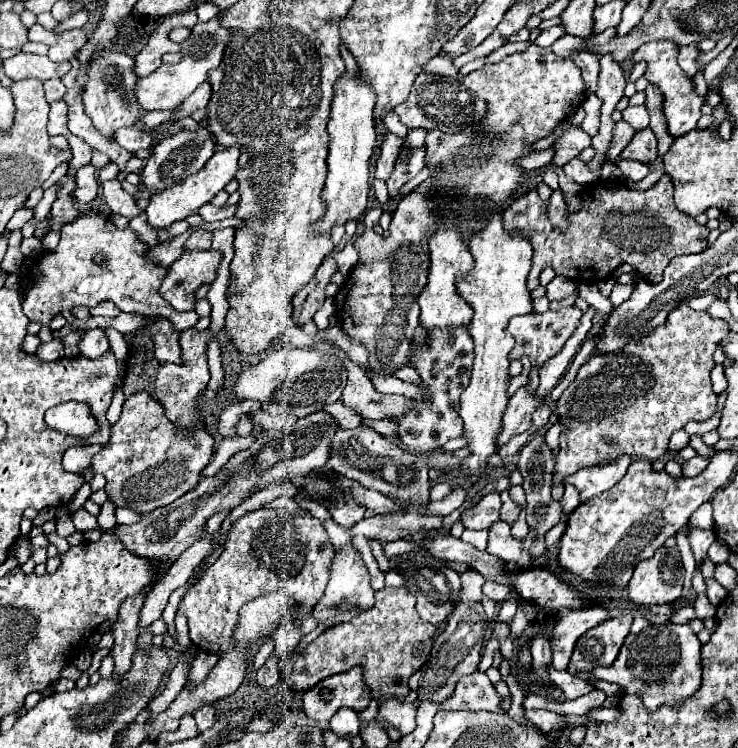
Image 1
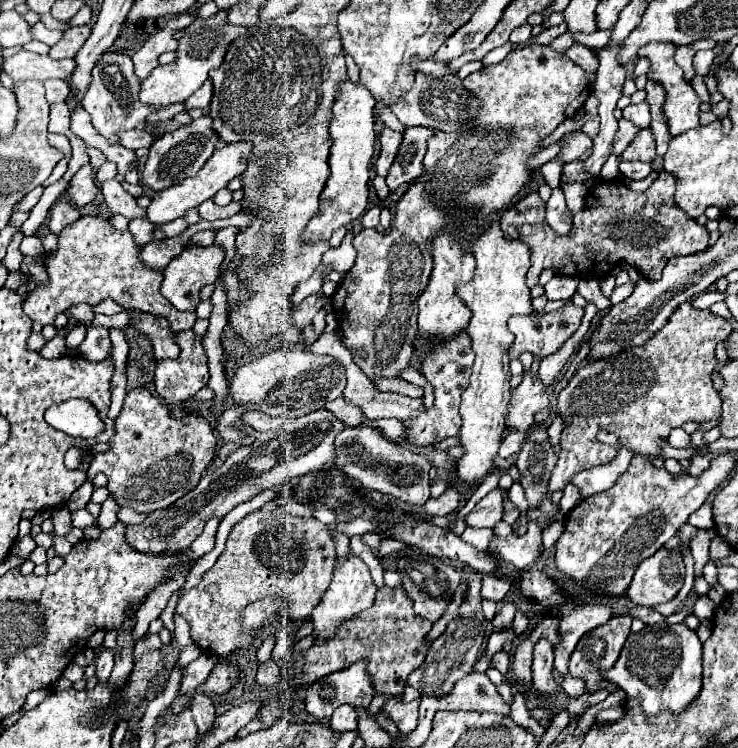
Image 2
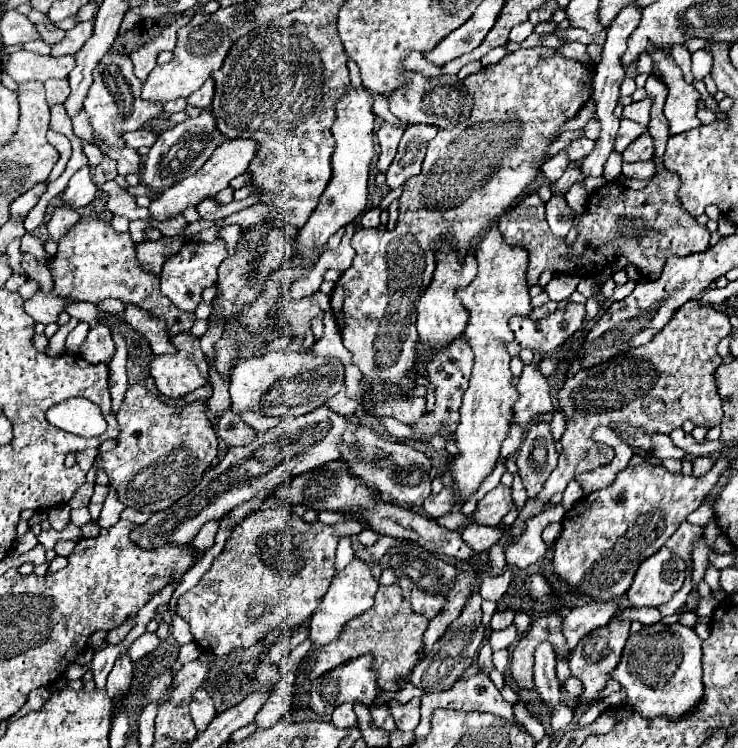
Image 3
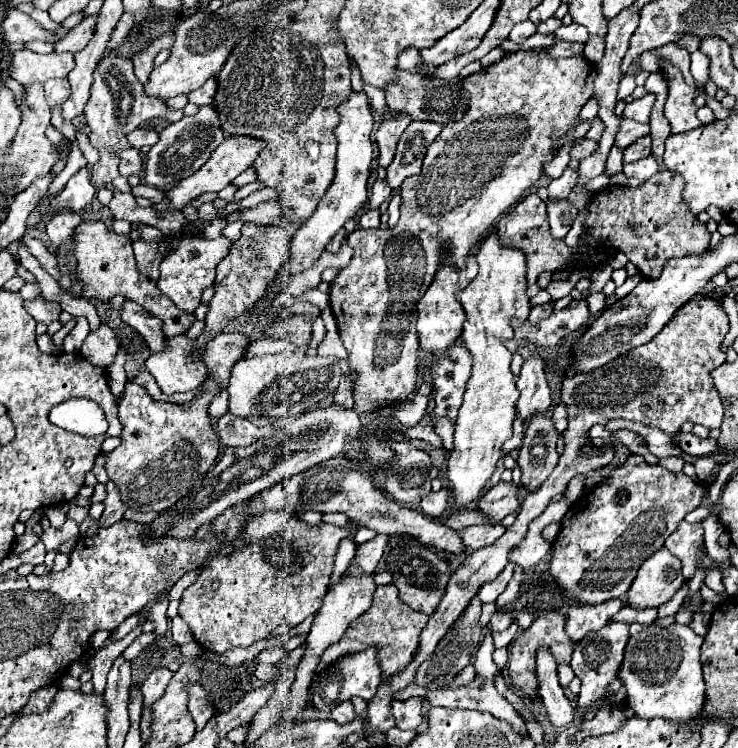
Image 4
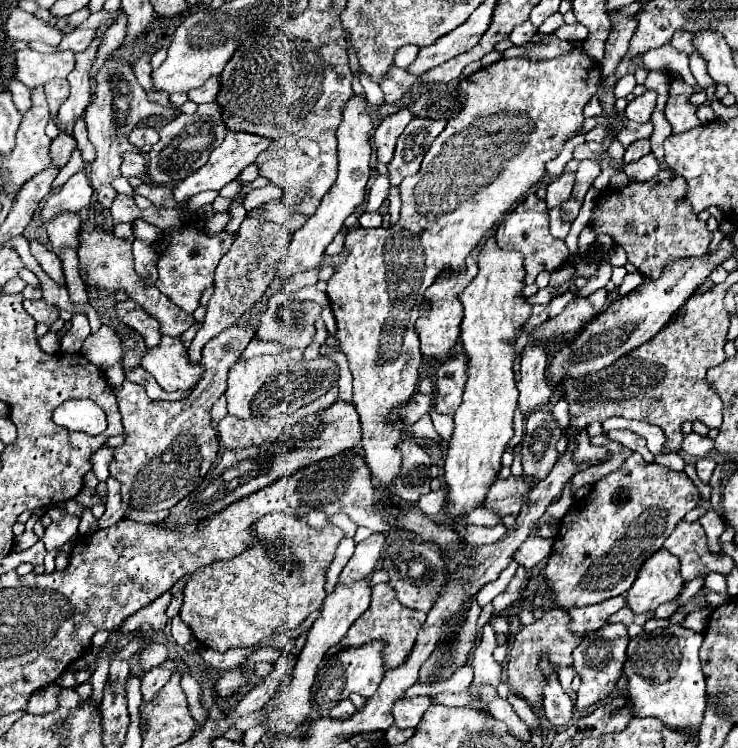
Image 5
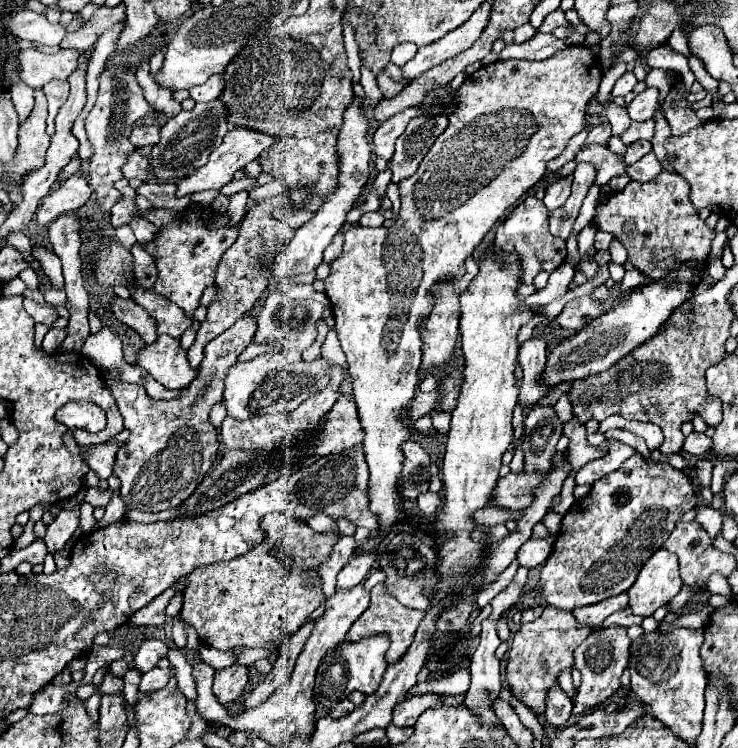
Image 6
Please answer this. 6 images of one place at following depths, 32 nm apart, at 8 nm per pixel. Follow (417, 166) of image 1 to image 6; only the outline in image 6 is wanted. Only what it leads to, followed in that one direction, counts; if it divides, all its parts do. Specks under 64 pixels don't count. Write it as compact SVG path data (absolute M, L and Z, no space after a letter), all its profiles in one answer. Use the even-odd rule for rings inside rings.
M448 114L418 116L410 120L406 132L396 140L396 152L392 156L392 180L398 184L416 172L418 164L426 156L434 140L446 130Z

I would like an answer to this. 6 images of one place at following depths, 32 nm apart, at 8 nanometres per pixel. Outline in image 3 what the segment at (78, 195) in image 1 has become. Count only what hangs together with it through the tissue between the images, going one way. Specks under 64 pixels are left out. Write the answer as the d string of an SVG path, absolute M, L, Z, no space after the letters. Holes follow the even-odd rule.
M84 166L70 178L66 190L60 194L60 206L70 206L72 210L78 210L90 204L94 196L96 196L96 184L92 182L90 166Z

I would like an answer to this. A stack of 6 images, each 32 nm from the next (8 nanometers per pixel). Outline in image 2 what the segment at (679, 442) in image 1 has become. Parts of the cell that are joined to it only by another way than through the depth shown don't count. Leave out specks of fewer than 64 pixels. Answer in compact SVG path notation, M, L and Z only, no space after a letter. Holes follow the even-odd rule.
M682 428L674 430L674 432L668 436L668 440L670 440L670 444L672 444L674 448L692 448L692 438L690 438L690 434L686 434Z

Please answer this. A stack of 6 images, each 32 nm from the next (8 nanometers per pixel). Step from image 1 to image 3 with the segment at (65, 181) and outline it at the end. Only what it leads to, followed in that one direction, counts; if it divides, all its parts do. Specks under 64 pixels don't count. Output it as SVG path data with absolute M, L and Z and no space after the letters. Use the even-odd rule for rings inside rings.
M58 206L54 208L52 212L52 218L50 222L46 224L48 228L48 234L54 242L58 242L60 238L64 238L68 234L68 230L72 230L76 224L80 222L80 214L72 208L64 208L64 206Z

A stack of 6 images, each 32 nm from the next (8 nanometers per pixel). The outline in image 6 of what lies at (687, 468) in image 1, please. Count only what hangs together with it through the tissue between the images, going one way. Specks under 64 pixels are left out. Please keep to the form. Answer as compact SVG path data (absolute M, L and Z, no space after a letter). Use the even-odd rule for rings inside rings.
M700 460L700 462L696 464L696 476L698 476L702 488L708 488L708 486L710 486L710 480L712 480L712 466L714 466L714 464L708 462L708 460Z

